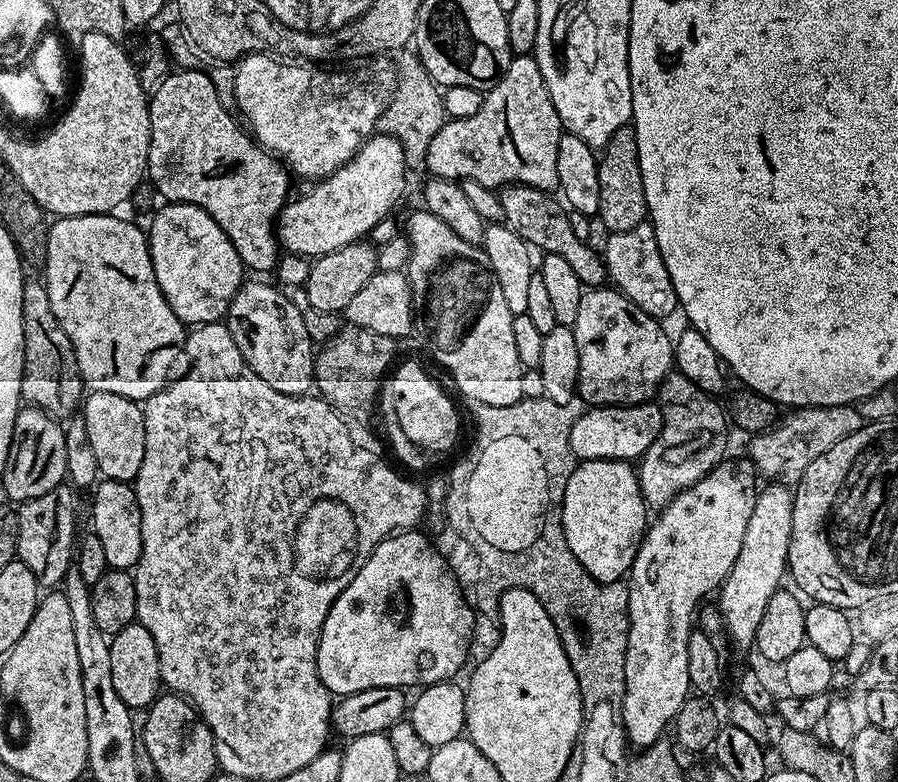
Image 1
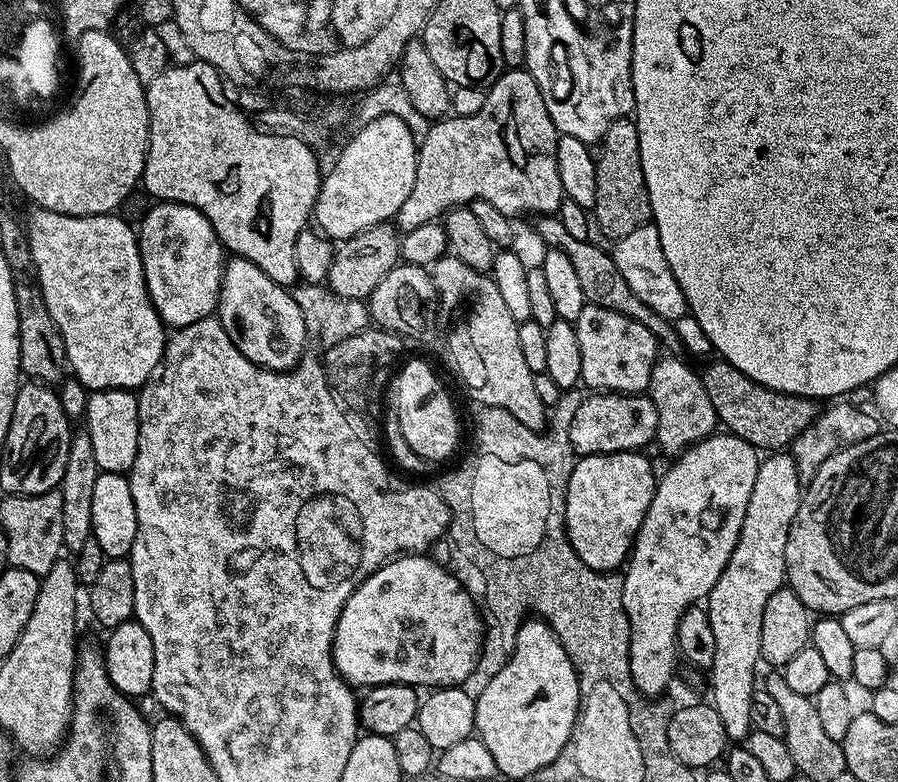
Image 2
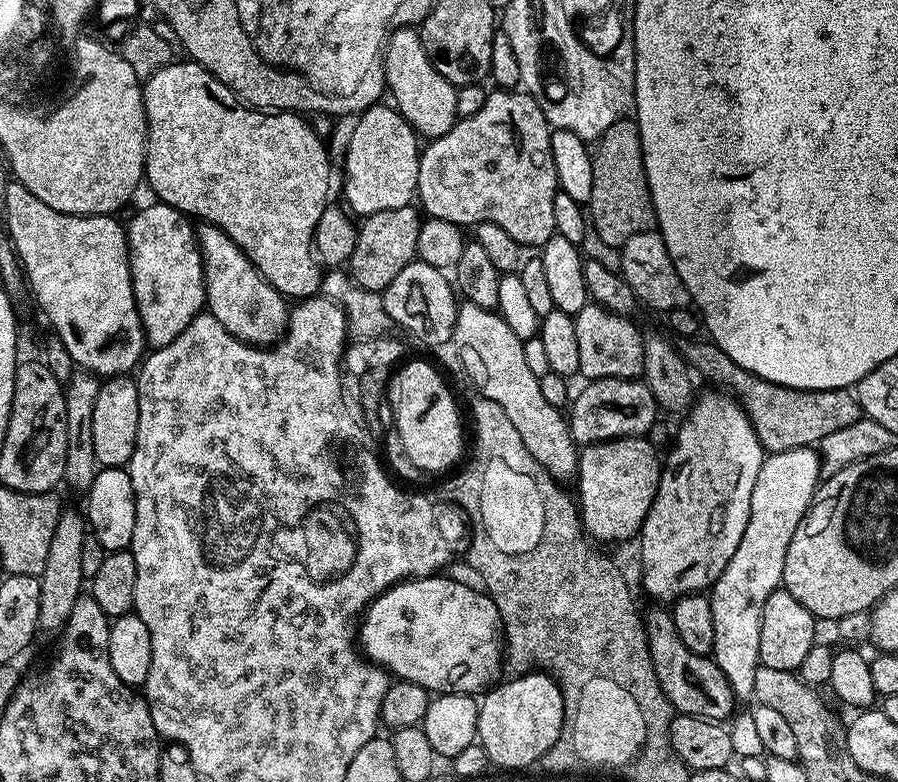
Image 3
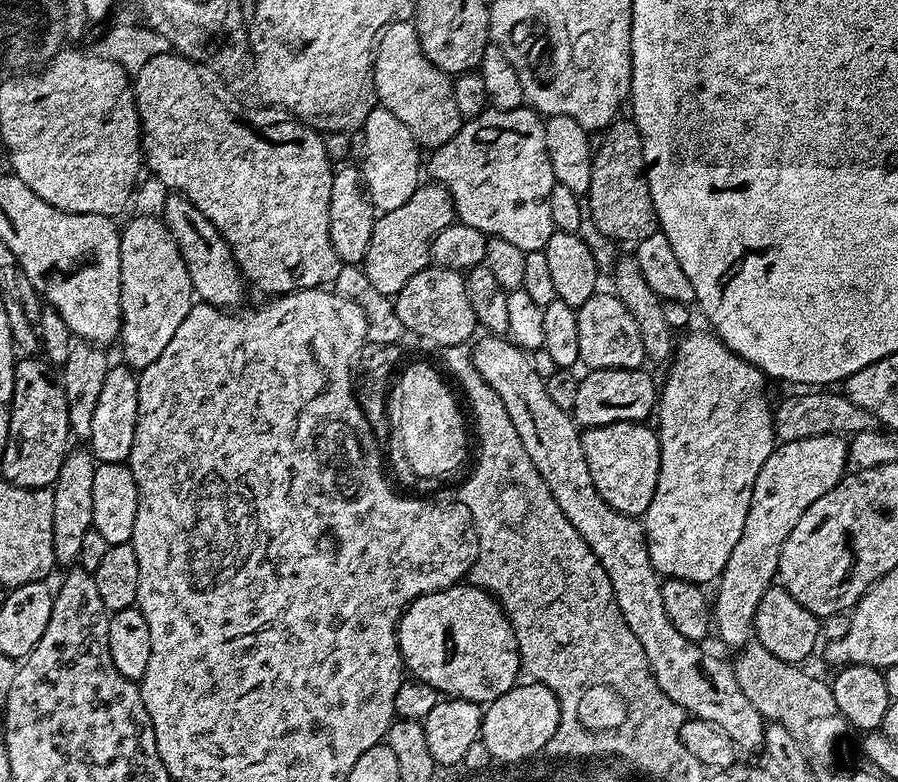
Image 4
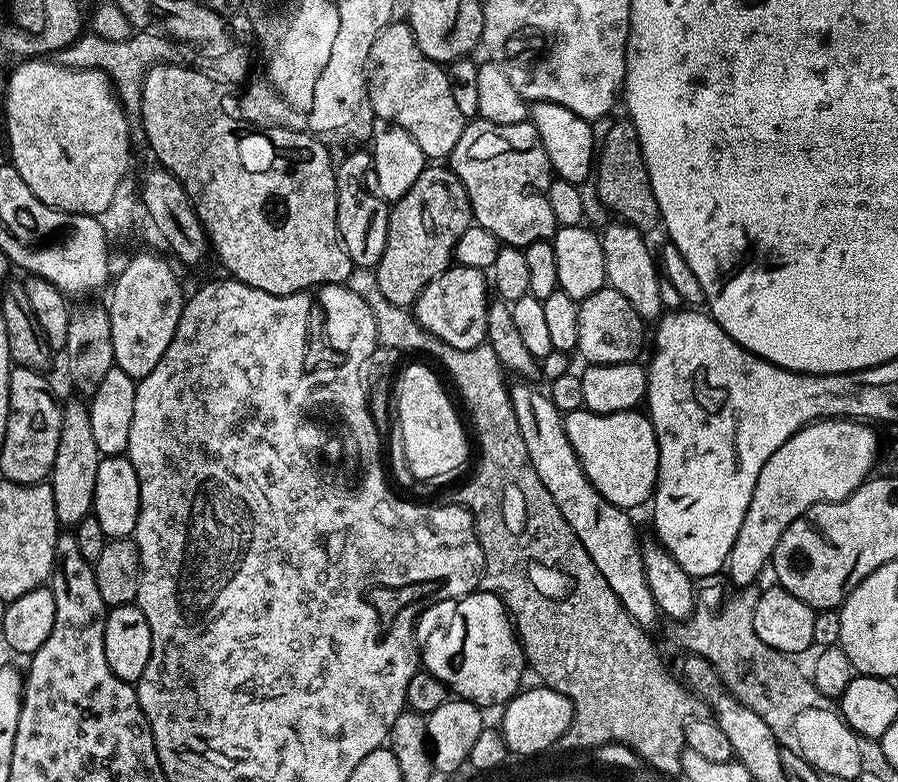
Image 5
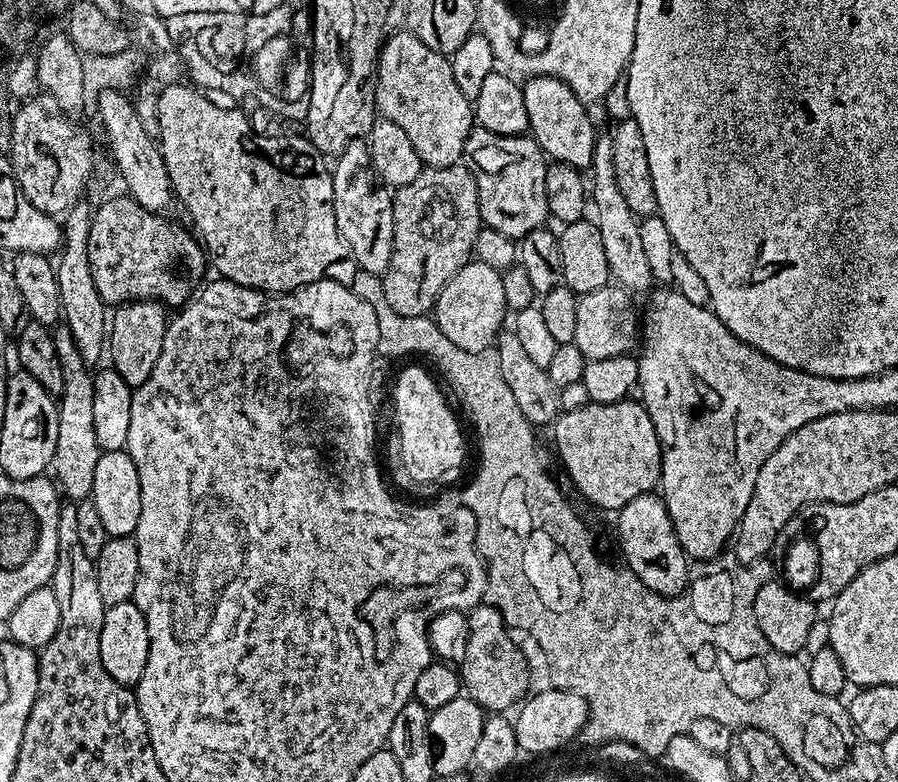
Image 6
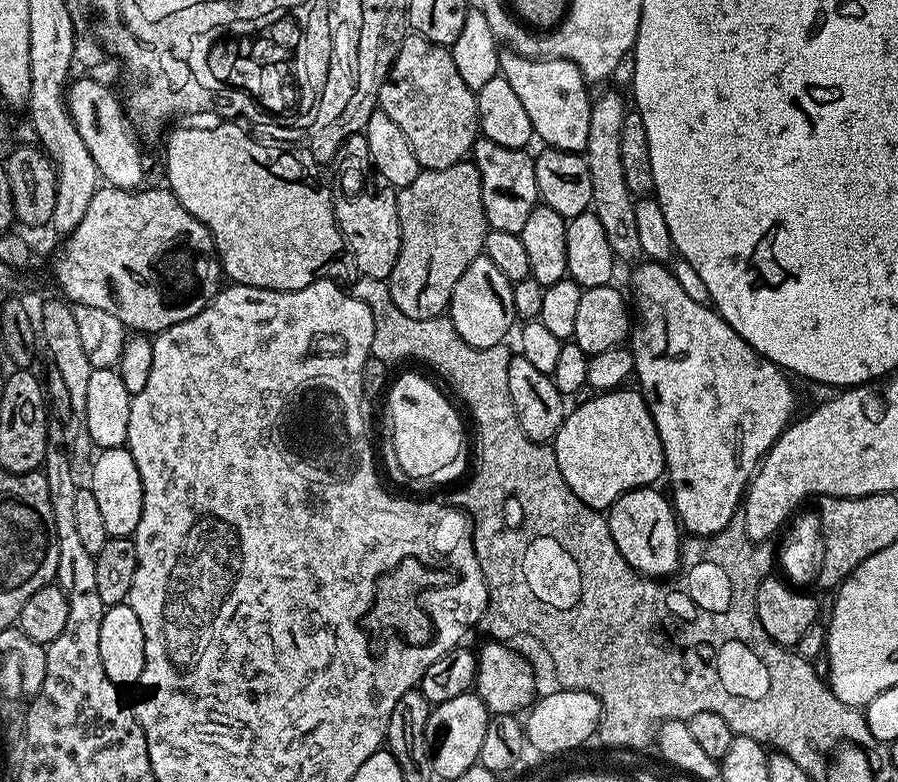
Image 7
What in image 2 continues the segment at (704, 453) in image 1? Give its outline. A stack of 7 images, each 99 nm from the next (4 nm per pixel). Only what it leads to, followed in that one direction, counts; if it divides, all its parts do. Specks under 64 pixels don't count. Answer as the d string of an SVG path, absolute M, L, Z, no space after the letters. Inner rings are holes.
M664 354L657 359L654 370L650 370L650 382L646 395L654 402L658 410L658 426L655 443L660 444L668 458L675 458L686 449L704 440L717 431L718 421L714 406L706 395L706 386L702 386L700 372L687 364L687 359L679 360L676 354Z

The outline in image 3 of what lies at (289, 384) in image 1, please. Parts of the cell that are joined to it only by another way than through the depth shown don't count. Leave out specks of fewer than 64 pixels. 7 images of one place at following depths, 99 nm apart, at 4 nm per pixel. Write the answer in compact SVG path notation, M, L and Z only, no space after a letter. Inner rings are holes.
M201 223L196 228L206 282L206 308L211 316L222 322L230 335L243 344L275 346L288 330L290 304L280 292L262 278L262 274L246 258L246 254L217 224Z

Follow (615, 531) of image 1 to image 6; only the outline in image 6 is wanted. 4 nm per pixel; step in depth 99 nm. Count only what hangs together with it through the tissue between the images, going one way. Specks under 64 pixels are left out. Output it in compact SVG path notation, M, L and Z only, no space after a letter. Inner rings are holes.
M629 398L626 400L619 400L613 404L594 404L591 402L584 402L581 408L572 408L561 411L554 421L554 429L556 428L556 452L560 455L560 460L564 463L564 468L568 471L568 476L572 479L572 484L593 504L596 508L605 508L611 514L619 512L620 508L626 506L628 502L633 501L638 495L651 493L653 489L659 485L660 482L660 439L654 430L654 422L650 418L650 414L644 408L643 403L639 399Z

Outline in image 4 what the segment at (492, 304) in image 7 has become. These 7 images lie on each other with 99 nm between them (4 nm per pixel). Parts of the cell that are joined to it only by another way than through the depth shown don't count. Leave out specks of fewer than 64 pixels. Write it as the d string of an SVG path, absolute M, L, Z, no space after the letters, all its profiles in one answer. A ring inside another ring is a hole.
M435 266L422 269L406 282L406 286L402 286L394 298L394 307L398 318L402 318L404 325L414 330L421 341L440 344L441 349L467 345L467 340L471 341L478 332L474 306L470 298L466 298L464 276L454 270Z

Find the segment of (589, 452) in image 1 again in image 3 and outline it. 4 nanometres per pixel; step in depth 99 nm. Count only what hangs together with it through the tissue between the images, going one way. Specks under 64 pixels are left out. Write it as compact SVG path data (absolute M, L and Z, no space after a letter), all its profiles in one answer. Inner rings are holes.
M602 378L601 380L587 381L583 386L585 388L572 400L572 409L567 409L566 412L568 429L577 445L600 444L603 440L623 440L625 436L644 438L649 435L648 431L655 426L656 415L658 415L656 399L654 394L650 394L650 386L646 386L643 379Z

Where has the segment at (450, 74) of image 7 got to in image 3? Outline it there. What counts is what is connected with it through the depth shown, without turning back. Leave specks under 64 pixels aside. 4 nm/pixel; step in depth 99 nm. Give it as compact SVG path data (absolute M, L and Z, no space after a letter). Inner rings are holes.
M412 26L393 27L382 52L384 83L387 95L392 95L391 103L404 121L424 138L435 138L446 134L457 122L457 85L450 83L430 62L426 54L424 40Z

